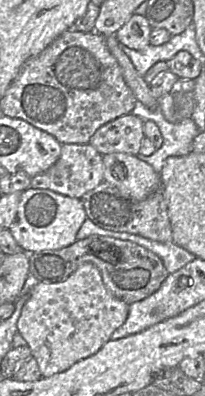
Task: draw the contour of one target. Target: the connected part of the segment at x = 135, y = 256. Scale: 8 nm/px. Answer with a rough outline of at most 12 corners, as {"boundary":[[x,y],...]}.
{"boundary":[[100,235],[29,256],[30,273],[65,281],[82,264],[128,305],[169,275],[131,241]]}

